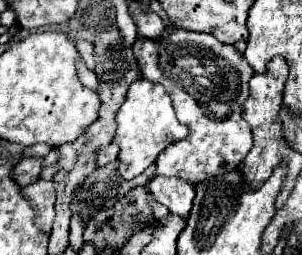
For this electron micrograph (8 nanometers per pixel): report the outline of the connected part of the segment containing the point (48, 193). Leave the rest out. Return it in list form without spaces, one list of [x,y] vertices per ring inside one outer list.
[[[38,179],[36,183],[24,187],[22,195],[26,195],[26,199],[30,199],[30,205],[38,211],[36,223],[38,223],[40,231],[50,233],[52,223],[54,223],[54,201],[56,201],[54,181]]]

